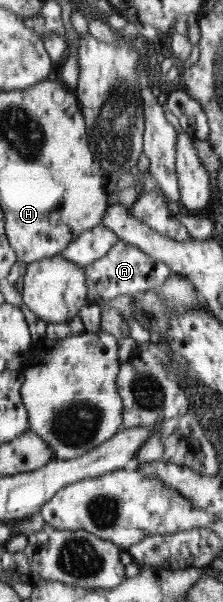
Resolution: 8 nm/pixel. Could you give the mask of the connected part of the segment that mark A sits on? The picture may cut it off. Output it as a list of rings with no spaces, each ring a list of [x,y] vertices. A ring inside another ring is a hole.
[[[122,240],[116,242],[108,254],[92,262],[90,265],[86,266],[85,269],[87,270],[87,284],[90,287],[88,289],[88,298],[94,303],[98,303],[102,300],[112,300],[116,298],[116,296],[120,296],[120,294],[133,295],[134,293],[144,292],[148,289],[158,288],[158,286],[168,278],[171,271],[169,266],[157,262],[153,257],[148,257],[142,250],[133,247],[129,243],[126,244]]]

